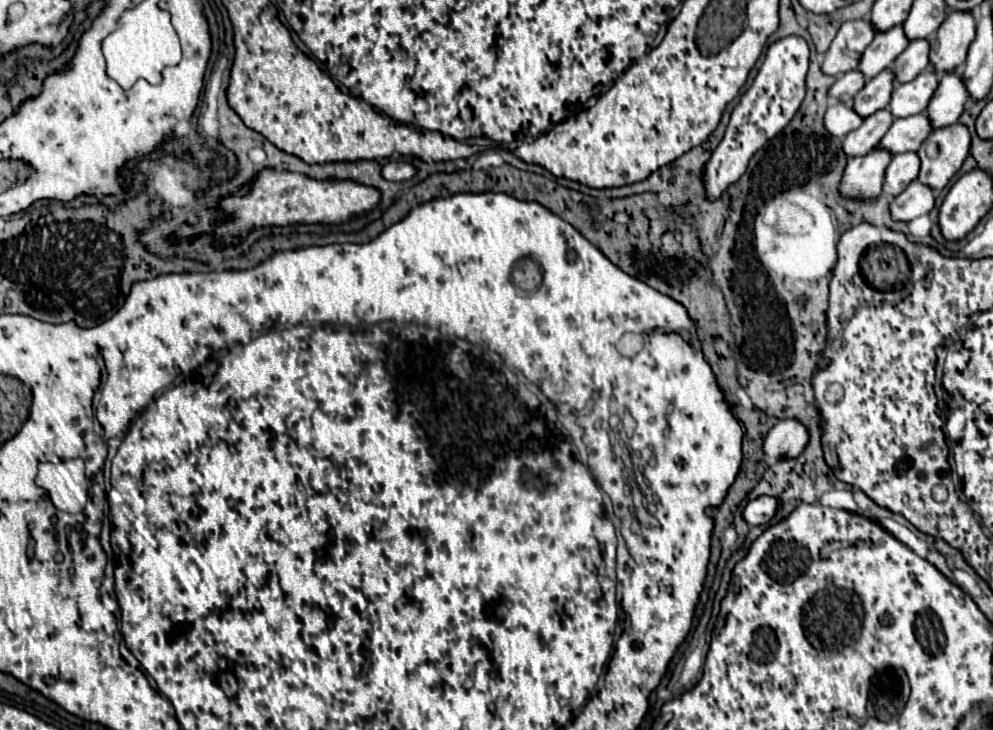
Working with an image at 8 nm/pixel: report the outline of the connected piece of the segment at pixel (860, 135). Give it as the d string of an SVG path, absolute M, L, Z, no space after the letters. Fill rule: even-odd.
M887 109L863 119L861 127L851 131L843 139L845 159L849 161L853 157L861 157L861 155L867 155L869 151L873 151L873 147L879 143L879 137L883 137L883 133L887 133L887 129L891 127L891 121L893 121L893 117Z

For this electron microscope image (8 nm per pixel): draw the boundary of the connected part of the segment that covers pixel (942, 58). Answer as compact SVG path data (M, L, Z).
M949 13L939 31L931 39L929 63L935 73L957 71L967 55L971 41L975 39L975 21L971 13Z

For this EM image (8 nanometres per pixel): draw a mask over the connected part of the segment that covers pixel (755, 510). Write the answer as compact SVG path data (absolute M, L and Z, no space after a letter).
M757 497L749 501L747 507L743 509L743 519L749 527L765 525L771 521L777 507L779 507L779 501L775 501L773 497Z

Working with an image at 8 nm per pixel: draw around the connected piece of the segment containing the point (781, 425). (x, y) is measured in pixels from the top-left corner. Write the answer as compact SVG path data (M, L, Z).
M781 419L765 437L763 451L773 459L797 457L807 445L807 429L795 419Z

